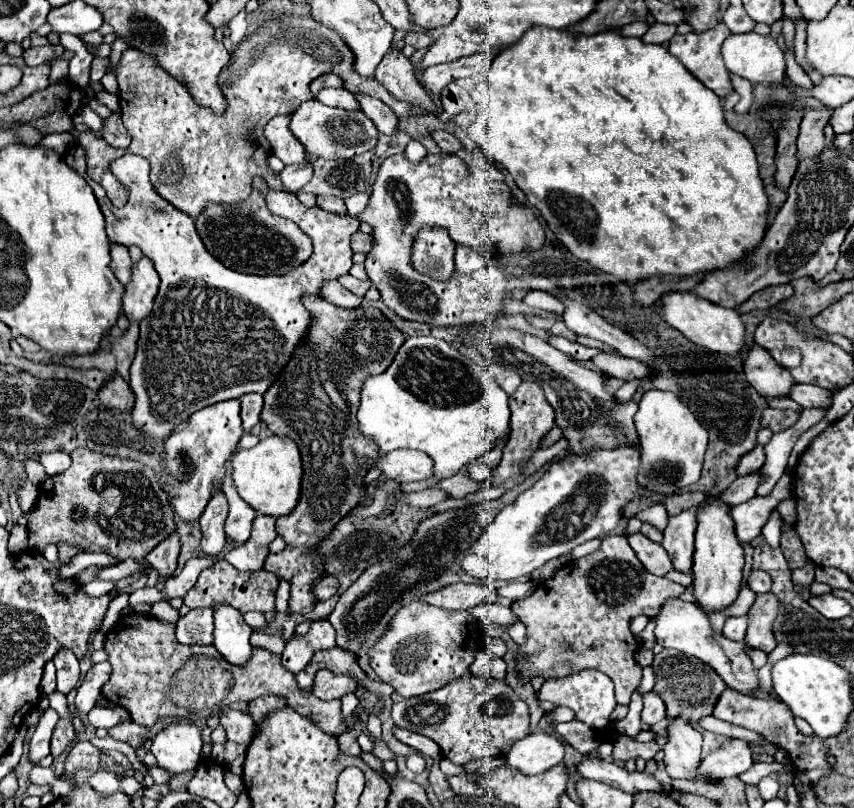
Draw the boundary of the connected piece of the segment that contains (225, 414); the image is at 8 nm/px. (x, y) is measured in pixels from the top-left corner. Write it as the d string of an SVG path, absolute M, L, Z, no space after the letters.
M223 400L221 404L203 408L201 412L195 412L187 420L187 424L175 430L165 442L163 478L167 482L169 494L173 496L173 508L179 518L199 518L213 492L221 488L221 480L225 480L225 462L233 454L243 436L239 412L239 400Z

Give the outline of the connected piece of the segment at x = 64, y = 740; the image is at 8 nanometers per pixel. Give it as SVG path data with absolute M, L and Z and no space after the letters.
M61 718L57 722L57 728L53 732L53 738L51 738L51 756L59 756L63 750L67 750L75 740L75 730L73 730L73 724L65 718Z

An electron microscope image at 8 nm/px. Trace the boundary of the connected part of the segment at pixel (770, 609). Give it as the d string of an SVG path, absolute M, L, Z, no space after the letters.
M765 592L765 594L755 598L753 606L747 612L749 626L747 626L745 642L749 646L759 648L767 654L777 646L777 640L773 636L771 626L779 614L779 606L781 606L781 602L777 600L777 596L773 592Z

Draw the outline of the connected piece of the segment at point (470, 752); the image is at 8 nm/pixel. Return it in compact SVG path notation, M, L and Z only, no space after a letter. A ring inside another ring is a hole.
M471 672L437 692L427 692L425 696L413 696L395 704L391 716L395 726L435 740L443 756L455 764L465 764L473 758L505 756L517 740L531 734L529 706L515 694L515 690L505 680L481 680ZM441 710L445 716L437 720L435 714Z

